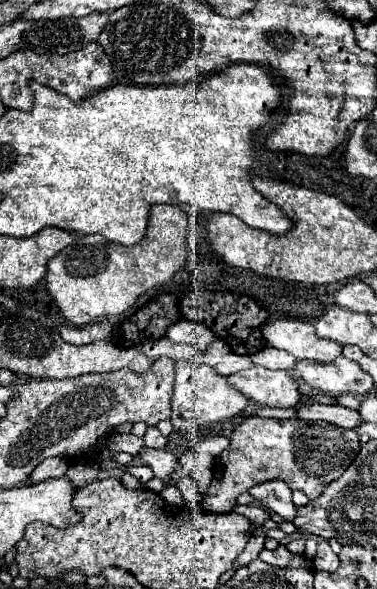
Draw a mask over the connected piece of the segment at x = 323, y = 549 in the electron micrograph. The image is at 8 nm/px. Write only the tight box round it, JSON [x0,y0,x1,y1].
[314,540,340,572]

